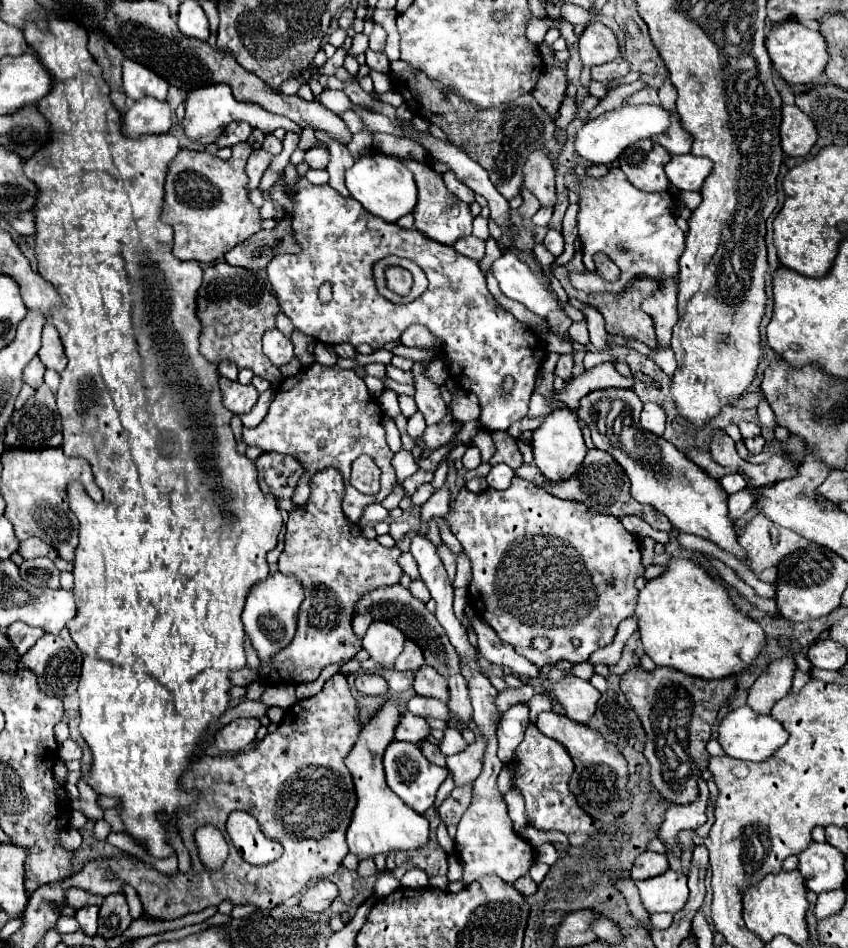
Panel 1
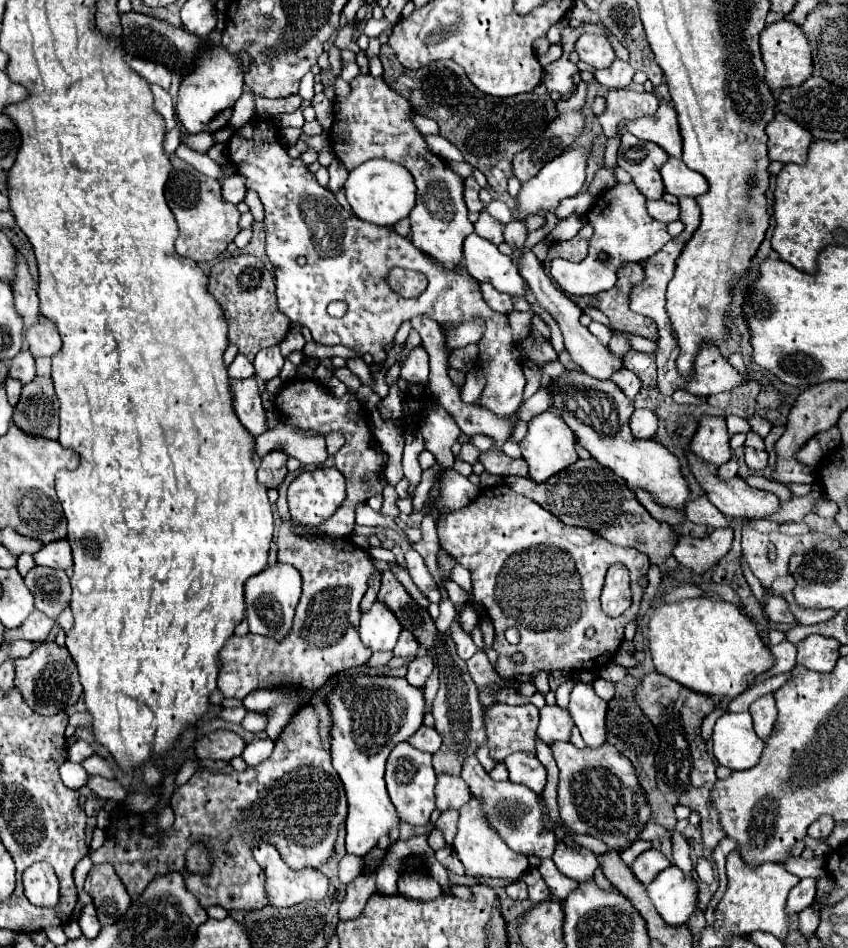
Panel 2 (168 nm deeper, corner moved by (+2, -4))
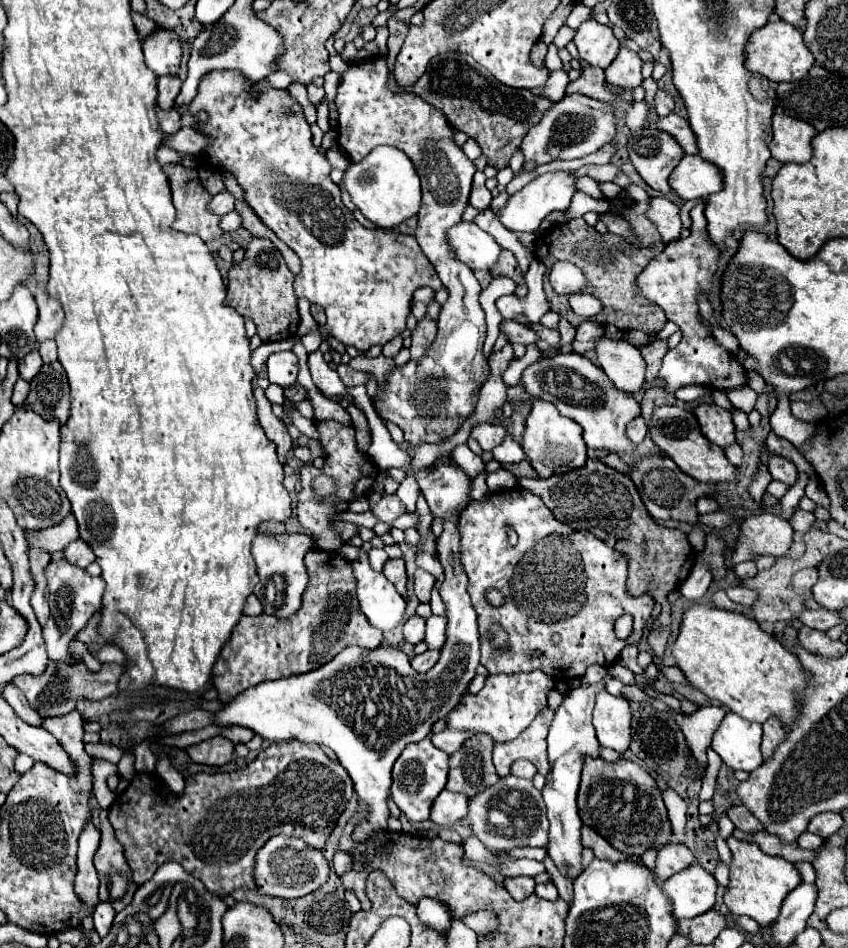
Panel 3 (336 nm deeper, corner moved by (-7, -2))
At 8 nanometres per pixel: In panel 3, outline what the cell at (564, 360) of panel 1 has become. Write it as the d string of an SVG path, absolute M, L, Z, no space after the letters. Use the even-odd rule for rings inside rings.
M501 321L499 325L501 333L505 333L505 337L511 341L511 343L523 343L523 345L531 345L531 343L537 343L537 335L533 331L529 331L525 325L517 323L517 321Z

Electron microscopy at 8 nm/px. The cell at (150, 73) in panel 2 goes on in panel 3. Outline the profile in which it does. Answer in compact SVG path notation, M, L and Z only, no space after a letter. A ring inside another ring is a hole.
M159 27L143 41L145 63L155 75L173 75L181 63L181 39L175 31Z

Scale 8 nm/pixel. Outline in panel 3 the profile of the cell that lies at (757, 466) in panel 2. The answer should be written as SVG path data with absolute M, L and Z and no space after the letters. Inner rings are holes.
M771 455L771 459L769 459L769 473L771 473L773 479L783 481L789 487L793 487L797 483L797 479L799 479L797 467L791 461L787 461L785 457L781 457L781 455Z

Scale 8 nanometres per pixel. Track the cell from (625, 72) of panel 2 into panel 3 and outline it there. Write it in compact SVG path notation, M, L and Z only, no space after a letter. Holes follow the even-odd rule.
M621 47L613 63L605 69L605 75L611 85L633 89L643 83L641 67L643 67L643 61L639 59L639 55L627 47Z

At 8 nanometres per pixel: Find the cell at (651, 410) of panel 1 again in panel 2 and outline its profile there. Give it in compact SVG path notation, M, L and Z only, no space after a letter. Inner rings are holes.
M636 409L632 413L630 429L632 429L634 437L638 437L638 439L650 439L658 431L658 423L660 423L658 415L652 409Z

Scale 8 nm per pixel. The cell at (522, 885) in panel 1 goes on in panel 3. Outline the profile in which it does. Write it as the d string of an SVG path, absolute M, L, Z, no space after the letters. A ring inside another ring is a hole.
M505 877L503 887L515 901L523 901L535 891L535 881L531 877Z

